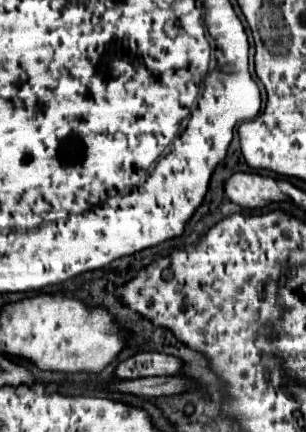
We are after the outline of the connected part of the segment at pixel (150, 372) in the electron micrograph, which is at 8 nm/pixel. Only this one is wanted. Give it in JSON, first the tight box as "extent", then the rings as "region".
{"extent":[118,352,184,378],"region":[[[140,352],[118,364],[118,378],[144,378],[144,376],[166,376],[182,372],[184,362],[176,356],[160,354],[160,352]]]}

